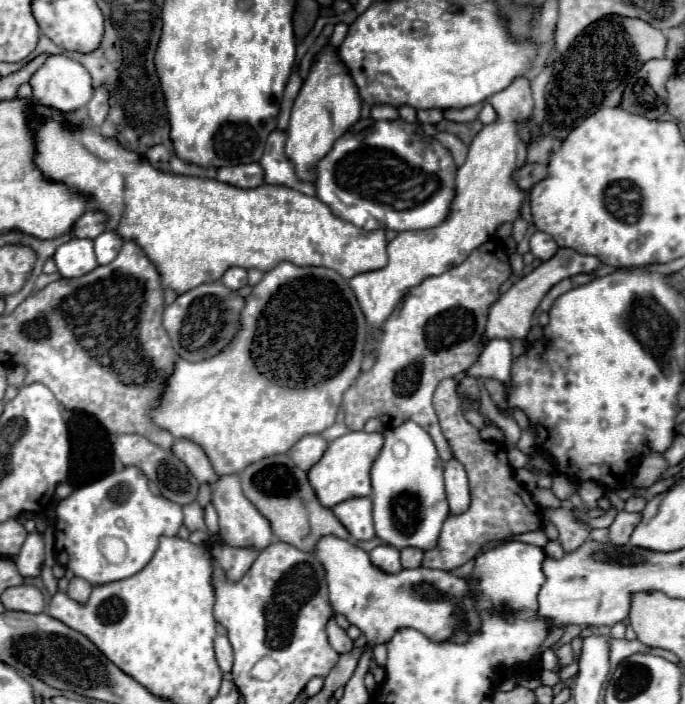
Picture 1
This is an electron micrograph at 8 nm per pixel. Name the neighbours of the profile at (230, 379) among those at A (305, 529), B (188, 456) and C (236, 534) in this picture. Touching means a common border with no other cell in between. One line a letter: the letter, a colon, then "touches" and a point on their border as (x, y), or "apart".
A: touches (260, 460)
B: touches (203, 452)
C: touches (228, 474)

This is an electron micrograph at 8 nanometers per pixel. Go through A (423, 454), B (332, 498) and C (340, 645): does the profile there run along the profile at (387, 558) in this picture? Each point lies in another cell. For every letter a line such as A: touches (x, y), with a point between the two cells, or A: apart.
A: touches (391, 546)
B: apart
C: apart

